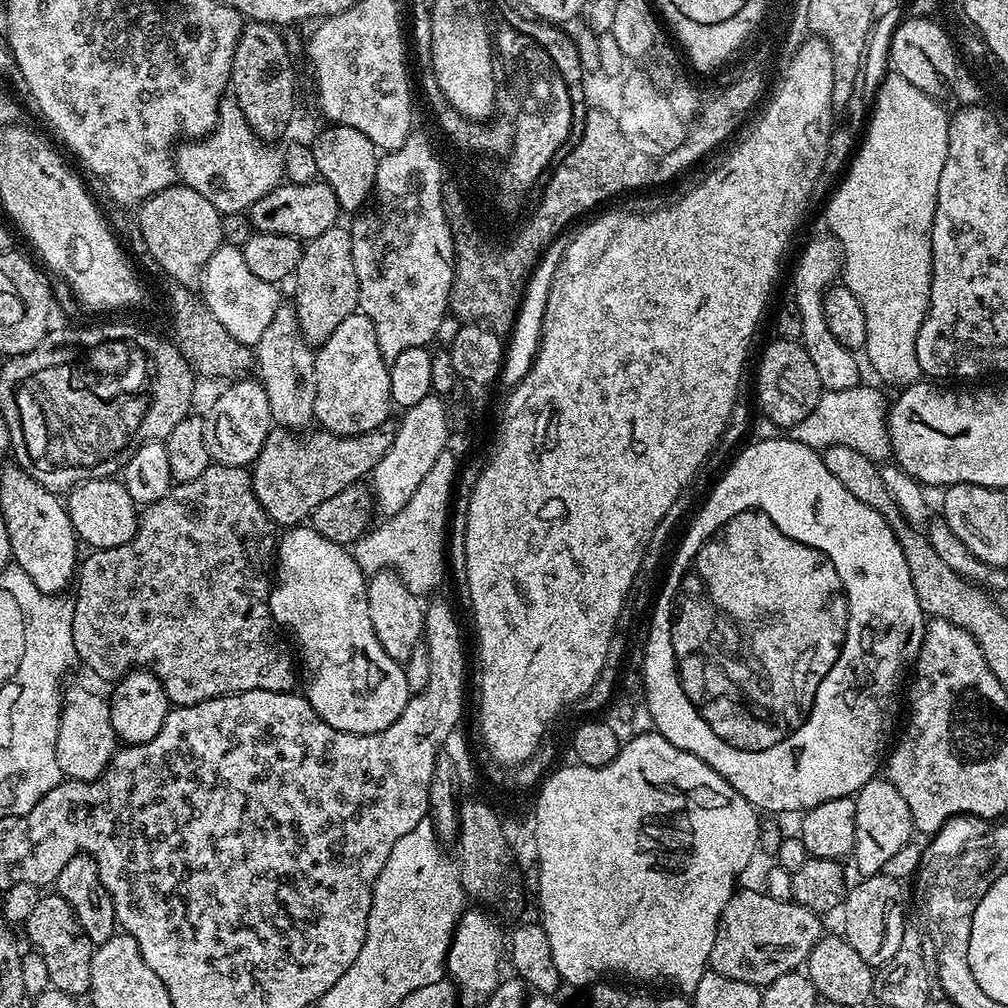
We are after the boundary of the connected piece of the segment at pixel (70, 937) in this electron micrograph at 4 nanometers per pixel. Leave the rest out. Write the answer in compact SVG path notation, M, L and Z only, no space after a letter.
M55 894L41 895L38 906L26 921L28 940L40 951L44 959L44 968L48 971L48 984L64 992L67 996L80 998L90 989L90 966L94 945L92 939L82 930L74 910L60 896Z

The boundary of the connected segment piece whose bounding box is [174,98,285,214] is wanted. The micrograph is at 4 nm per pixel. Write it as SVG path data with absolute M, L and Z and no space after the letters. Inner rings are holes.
M235 99L220 101L220 119L207 136L184 143L188 144L181 143L174 156L179 179L198 190L221 214L243 213L285 179L283 151L258 139Z

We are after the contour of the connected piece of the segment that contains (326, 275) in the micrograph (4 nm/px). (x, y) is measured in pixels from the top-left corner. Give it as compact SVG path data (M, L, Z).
M337 226L322 230L318 238L307 241L300 253L295 280L294 307L304 339L309 345L322 345L330 334L334 334L334 330L338 330L338 325L360 307L360 283L358 273L354 271L351 231L347 227Z

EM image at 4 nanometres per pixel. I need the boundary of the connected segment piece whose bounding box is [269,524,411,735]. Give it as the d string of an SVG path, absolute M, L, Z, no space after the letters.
M293 525L285 532L277 543L276 571L269 591L269 604L273 619L279 625L285 625L298 644L305 699L328 725L339 732L364 735L388 729L404 712L411 693L404 666L386 654L374 634L365 573L347 547L324 538L311 525Z

